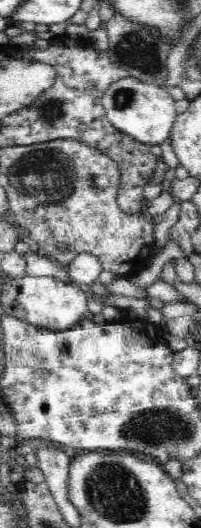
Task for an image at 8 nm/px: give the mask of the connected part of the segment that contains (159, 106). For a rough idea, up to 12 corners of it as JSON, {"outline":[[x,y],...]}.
{"outline":[[126,77],[105,117],[134,142],[160,146],[175,118],[166,88]]}

